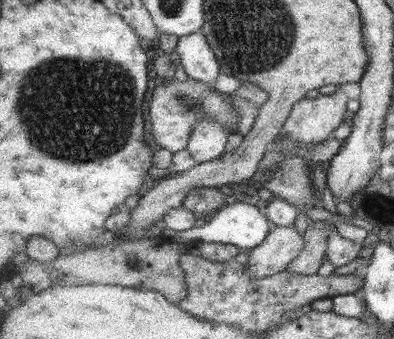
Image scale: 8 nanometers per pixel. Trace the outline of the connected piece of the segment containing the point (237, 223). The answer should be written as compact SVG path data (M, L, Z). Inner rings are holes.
M239 202L229 204L224 209L217 212L209 220L206 220L205 224L201 227L190 228L190 230L172 230L172 228L165 228L162 231L162 235L167 239L171 238L174 241L182 244L190 244L194 241L201 242L221 242L222 244L234 244L234 246L242 249L250 248L256 249L270 236L271 230L275 227L274 223L268 214L265 212L265 208L261 204L252 205L246 204L246 202Z

